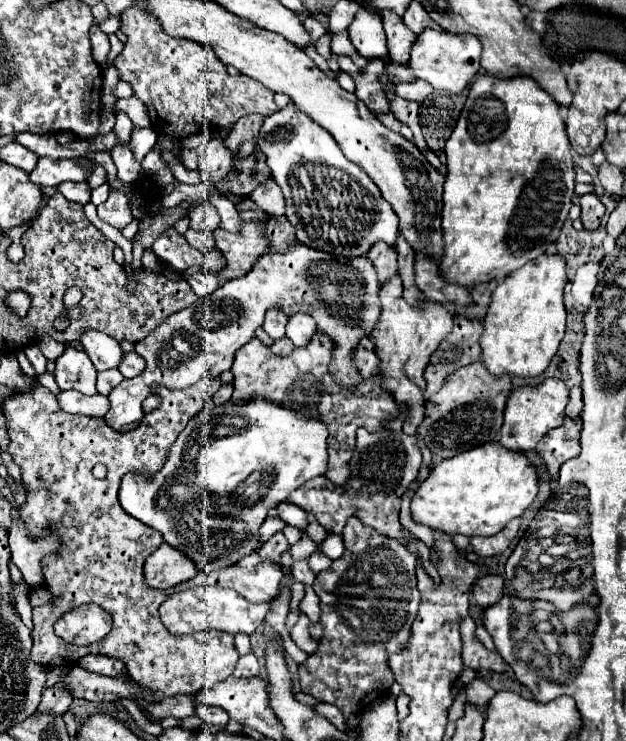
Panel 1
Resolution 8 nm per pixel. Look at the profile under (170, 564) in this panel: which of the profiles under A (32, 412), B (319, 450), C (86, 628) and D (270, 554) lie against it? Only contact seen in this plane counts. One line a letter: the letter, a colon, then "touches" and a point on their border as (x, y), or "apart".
A: touches (143, 573)
B: touches (184, 555)
C: apart
D: apart

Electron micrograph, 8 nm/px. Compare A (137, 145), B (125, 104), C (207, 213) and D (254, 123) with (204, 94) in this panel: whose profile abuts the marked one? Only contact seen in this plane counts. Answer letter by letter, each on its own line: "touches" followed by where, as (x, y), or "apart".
A: touches (154, 130)
B: touches (145, 108)
C: apart
D: touches (248, 115)

